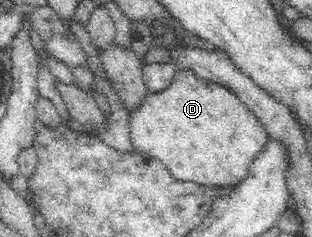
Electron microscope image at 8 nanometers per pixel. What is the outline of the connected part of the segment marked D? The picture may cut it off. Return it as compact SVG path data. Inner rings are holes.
M192 67L177 69L167 89L148 93L129 121L135 151L162 161L179 181L217 189L237 185L270 140L263 123L236 91L226 83L199 77Z

